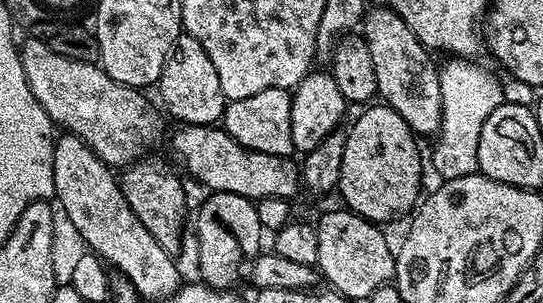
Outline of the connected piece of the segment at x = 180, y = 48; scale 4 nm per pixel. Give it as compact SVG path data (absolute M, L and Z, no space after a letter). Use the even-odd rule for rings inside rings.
M182 33L161 69L159 83L161 98L173 118L181 124L212 126L222 121L227 105L223 96L223 88L219 88L219 72L215 72L215 64L211 64L211 56L191 35Z

